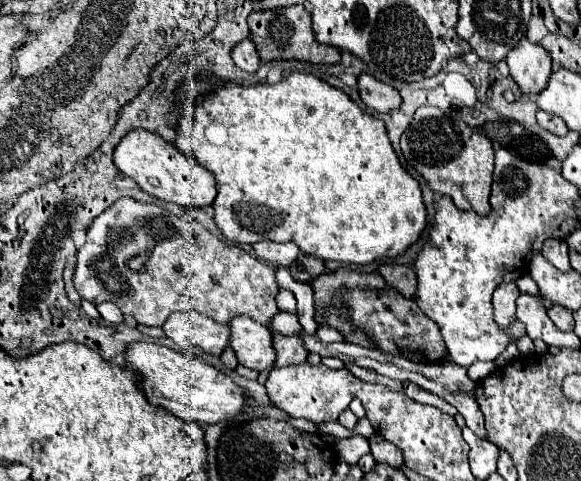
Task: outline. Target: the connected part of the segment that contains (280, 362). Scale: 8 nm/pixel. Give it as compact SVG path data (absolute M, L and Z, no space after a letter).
M273 334L273 346L277 350L277 362L275 366L289 366L289 364L301 364L307 360L307 350L301 342L303 336L295 334L293 338L285 338L283 334Z

